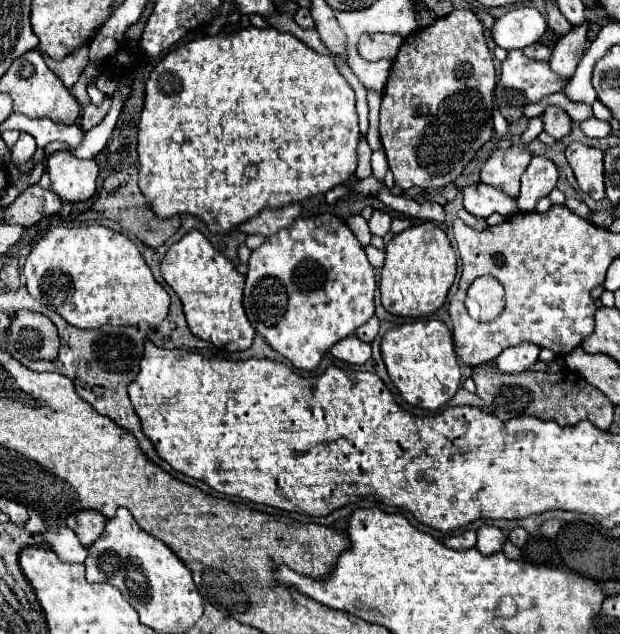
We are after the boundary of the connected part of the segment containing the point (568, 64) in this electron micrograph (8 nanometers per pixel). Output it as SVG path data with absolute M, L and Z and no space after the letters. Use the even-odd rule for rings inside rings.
M584 23L584 27L574 27L568 35L560 37L558 43L554 45L554 51L552 51L552 57L548 63L550 63L550 69L566 83L574 77L574 71L584 55L586 31L588 31L586 23Z

